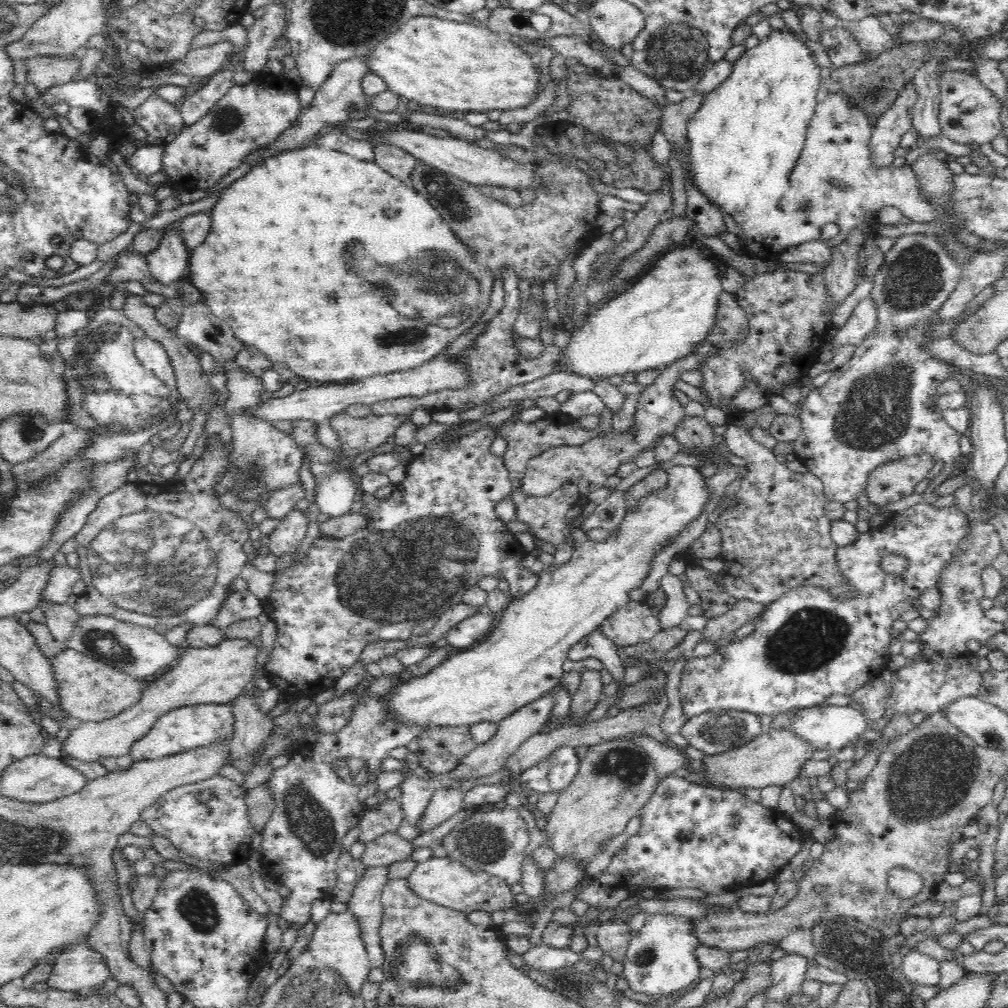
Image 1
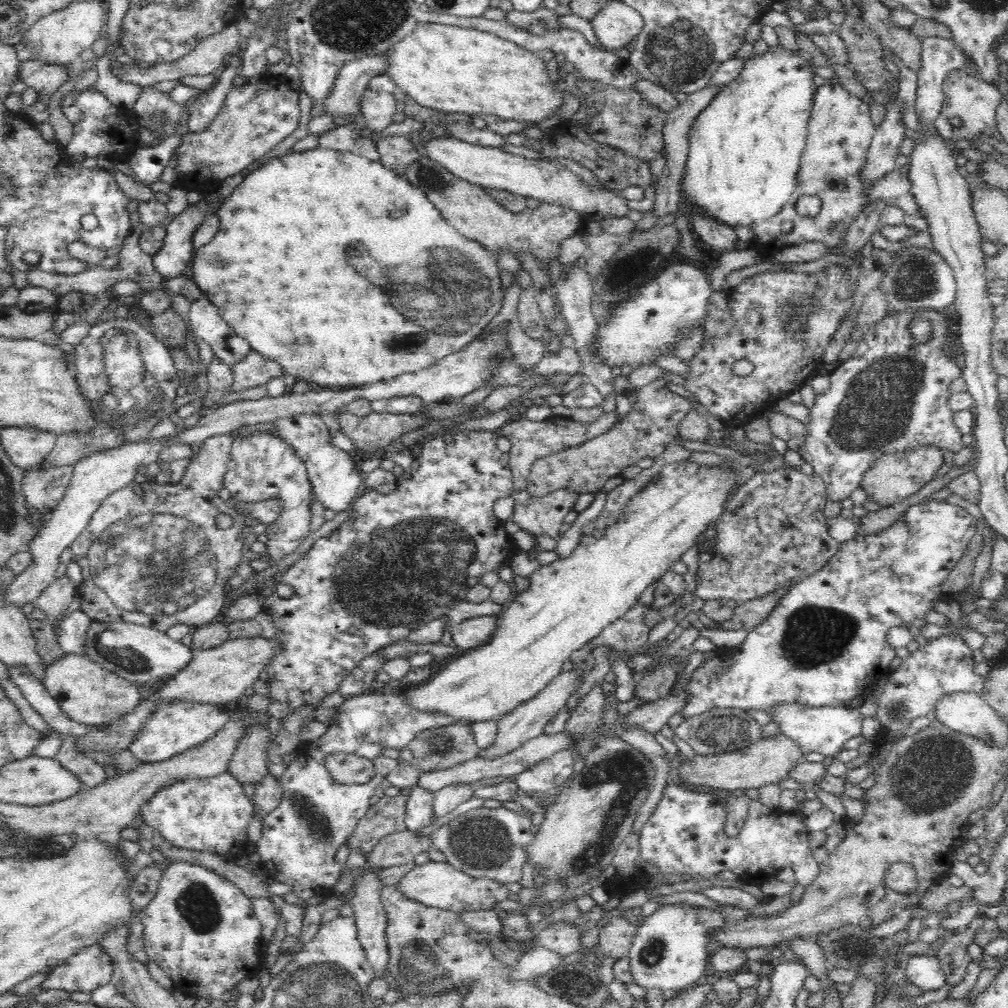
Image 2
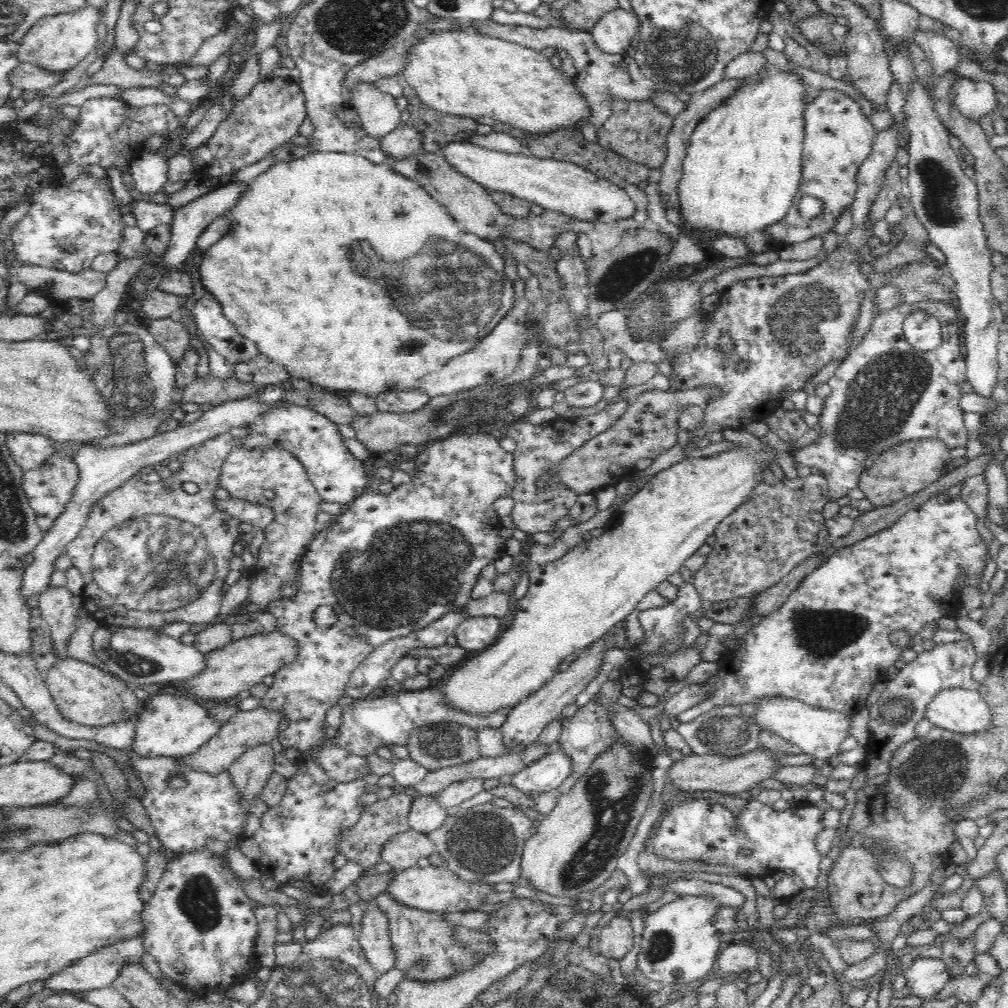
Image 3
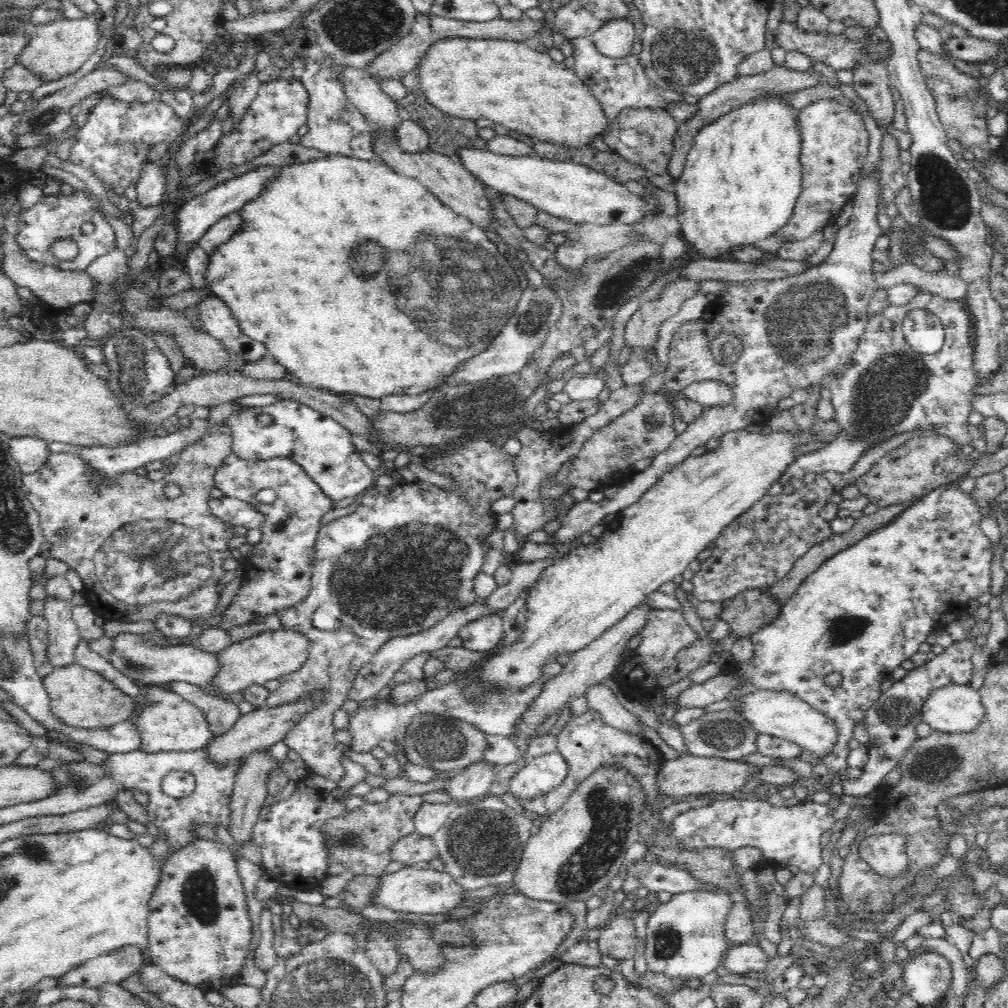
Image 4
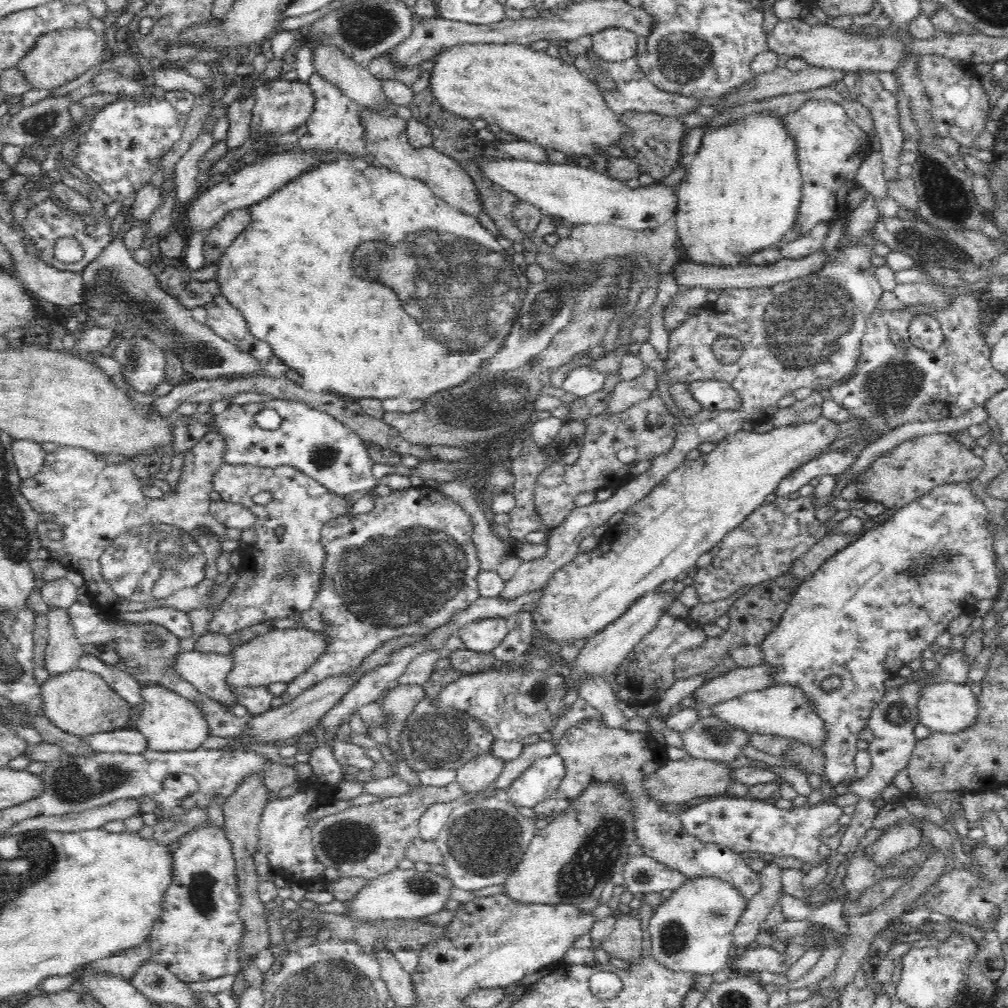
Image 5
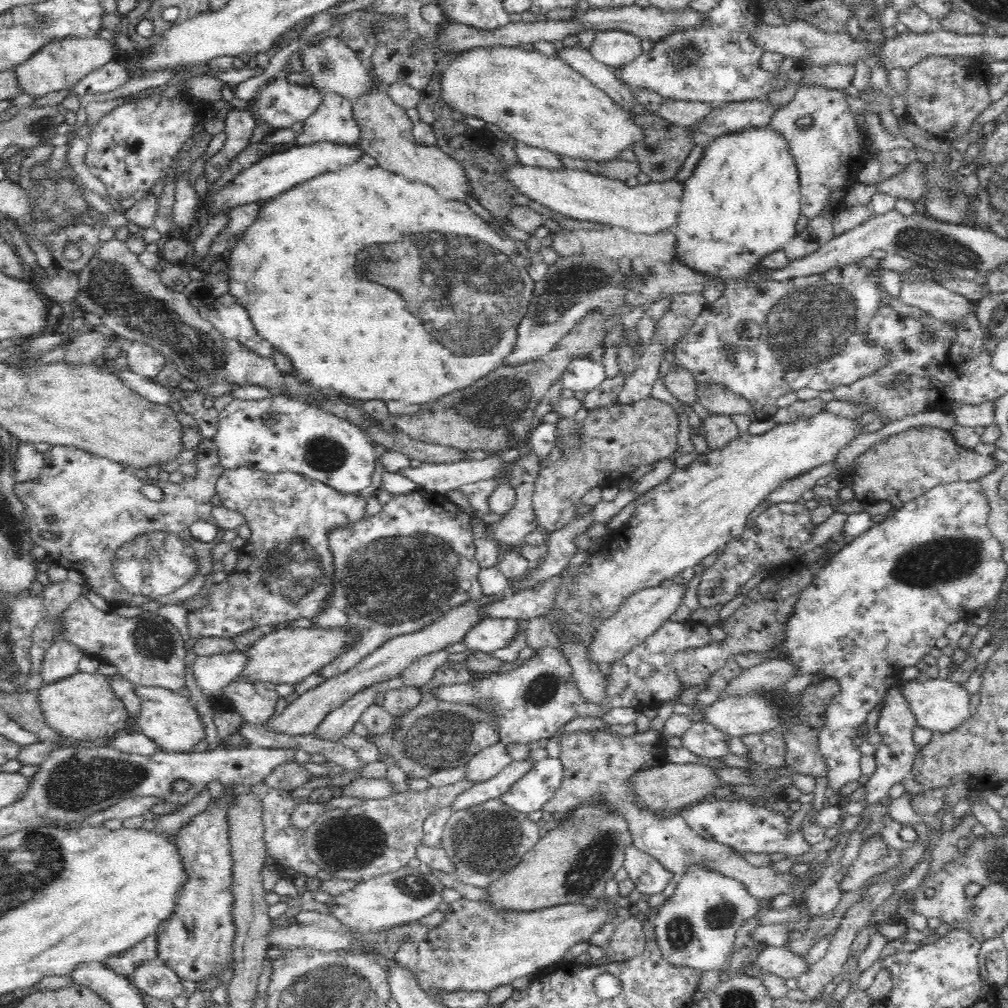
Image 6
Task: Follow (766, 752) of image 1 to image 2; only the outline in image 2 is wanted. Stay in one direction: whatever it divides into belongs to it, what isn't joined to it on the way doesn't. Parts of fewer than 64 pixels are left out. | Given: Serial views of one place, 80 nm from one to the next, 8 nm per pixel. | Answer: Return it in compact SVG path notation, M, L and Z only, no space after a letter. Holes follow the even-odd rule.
M777 734L774 737L768 737L758 740L751 747L744 748L743 750L736 752L726 752L722 755L698 755L694 757L694 762L688 764L688 766L682 766L680 768L680 778L688 780L688 784L692 786L708 786L708 788L720 788L721 791L732 791L736 794L744 793L749 788L762 788L770 784L779 784L784 780L790 778L790 772L794 770L794 766L798 766L801 763L804 755L808 752L802 751L800 745L794 743L791 739L784 737L782 734Z

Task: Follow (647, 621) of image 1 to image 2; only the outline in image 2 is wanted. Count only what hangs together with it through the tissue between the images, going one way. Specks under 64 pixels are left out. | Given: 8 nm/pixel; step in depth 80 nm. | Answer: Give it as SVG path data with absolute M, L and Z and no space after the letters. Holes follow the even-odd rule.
M634 604L624 616L616 618L612 624L604 626L604 630L578 650L570 654L569 660L579 663L583 660L594 662L594 654L591 650L597 646L613 646L617 652L638 653L639 648L649 641L652 628L645 622L645 613L649 606Z

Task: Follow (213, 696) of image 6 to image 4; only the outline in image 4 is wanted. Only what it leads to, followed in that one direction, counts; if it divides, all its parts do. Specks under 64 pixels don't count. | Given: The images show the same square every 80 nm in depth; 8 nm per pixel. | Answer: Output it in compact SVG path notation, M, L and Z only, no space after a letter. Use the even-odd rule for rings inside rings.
M120 632L114 638L104 636L103 639L88 642L88 648L96 654L110 661L116 669L130 677L134 682L142 684L143 687L161 685L170 681L184 681L200 687L207 693L227 699L238 705L242 698L242 692L226 695L220 693L220 689L214 685L218 672L222 670L222 661L214 653L198 650L193 645L167 644L167 646L150 647L137 639L139 634Z

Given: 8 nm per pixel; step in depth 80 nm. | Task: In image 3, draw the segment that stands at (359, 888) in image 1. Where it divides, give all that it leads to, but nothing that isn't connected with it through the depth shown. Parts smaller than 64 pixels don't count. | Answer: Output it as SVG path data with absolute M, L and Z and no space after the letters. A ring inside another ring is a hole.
M376 902L363 906L361 929L357 935L370 964L380 974L396 967L396 953L389 935L389 920Z

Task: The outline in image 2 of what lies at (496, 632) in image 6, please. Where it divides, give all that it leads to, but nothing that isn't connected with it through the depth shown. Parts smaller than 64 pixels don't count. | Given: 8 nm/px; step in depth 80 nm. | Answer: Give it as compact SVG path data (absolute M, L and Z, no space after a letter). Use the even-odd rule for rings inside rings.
M497 615L476 616L460 621L450 630L454 646L465 651L484 645L494 634L498 622Z

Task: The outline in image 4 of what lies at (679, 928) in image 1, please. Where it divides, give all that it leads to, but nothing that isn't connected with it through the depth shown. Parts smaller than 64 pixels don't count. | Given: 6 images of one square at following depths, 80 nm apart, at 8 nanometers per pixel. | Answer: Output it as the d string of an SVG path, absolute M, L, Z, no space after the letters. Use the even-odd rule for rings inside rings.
M709 885L707 889L692 889L673 894L669 902L657 903L653 906L646 927L646 940L644 958L648 969L656 972L664 972L671 977L702 978L710 972L714 972L724 962L730 941L726 937L726 924L732 914L732 906L736 900L732 893L726 889L720 889Z

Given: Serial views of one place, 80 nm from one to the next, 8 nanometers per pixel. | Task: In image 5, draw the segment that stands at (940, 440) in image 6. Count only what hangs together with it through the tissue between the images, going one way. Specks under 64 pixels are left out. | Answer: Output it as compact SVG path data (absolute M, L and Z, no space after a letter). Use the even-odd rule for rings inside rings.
M932 433L923 436L914 436L909 440L900 442L892 450L888 450L882 456L878 456L868 468L857 476L857 492L862 500L882 503L888 510L897 510L901 506L928 494L936 486L952 484L954 482L966 482L974 480L984 470L986 461L983 457L976 456L972 449L958 441L951 433Z

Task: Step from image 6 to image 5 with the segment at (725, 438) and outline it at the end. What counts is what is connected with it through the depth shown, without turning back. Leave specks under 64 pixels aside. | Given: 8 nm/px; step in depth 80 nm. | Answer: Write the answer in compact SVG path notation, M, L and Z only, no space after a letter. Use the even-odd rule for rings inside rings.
M868 196L866 198L866 202L862 204L862 206L858 206L856 210L854 210L854 218L850 220L850 224L848 224L848 230L846 230L846 234L842 236L842 239L846 237L853 237L856 235L858 239L860 239L860 244L858 247L851 247L848 251L845 251L841 254L841 258L836 260L834 263L828 264L822 271L804 276L800 279L790 280L789 282L783 284L774 284L768 287L759 287L759 288L726 288L722 289L718 293L718 299L713 301L712 303L707 303L700 313L697 316L694 316L692 319L689 319L678 331L670 334L669 346L668 346L668 358L665 362L666 372L665 372L665 381L668 384L672 384L672 381L688 381L694 382L695 380L723 380L724 382L729 382L731 388L734 388L743 401L743 406L738 411L701 411L700 413L696 413L688 418L687 426L685 430L678 432L678 438L676 438L676 442L674 444L674 448L670 450L670 452L666 452L666 454L662 454L662 456L656 456L654 460L651 462L650 468L644 471L643 473L635 476L630 481L626 482L622 487L619 489L613 489L613 494L610 498L599 501L593 502L590 505L580 506L574 508L572 510L572 514L560 524L560 526L551 529L550 532L547 533L547 541L544 543L546 544L547 551L546 554L542 558L536 559L535 561L522 562L522 566L518 568L518 572L514 574L514 576L510 579L505 581L504 590L500 592L502 597L512 597L516 598L516 596L520 596L521 594L539 589L540 587L544 587L548 580L554 576L554 572L558 572L562 566L566 566L569 562L572 562L574 558L580 552L580 547L584 542L583 539L592 536L593 530L598 528L598 526L608 525L608 520L614 516L614 514L618 514L618 512L624 513L628 510L633 504L636 504L636 501L642 500L649 492L652 492L652 489L662 482L670 472L674 472L682 462L686 459L686 454L690 452L690 450L694 450L694 448L698 448L698 446L703 442L720 442L724 440L726 436L731 434L736 434L736 432L742 430L742 426L744 422L751 421L753 424L759 425L763 422L770 421L771 418L778 412L779 406L778 401L787 395L792 395L795 390L799 388L809 388L813 391L818 391L821 393L823 390L829 390L831 387L834 387L837 383L850 380L850 378L854 378L856 376L856 372L858 372L858 364L860 364L860 358L862 358L862 338L867 330L867 323L868 320L872 317L872 314L878 308L878 302L880 302L880 298L882 298L883 289L880 287L878 278L876 277L876 270L871 264L871 256L872 256L872 248L874 246L873 240L871 240L871 236L869 236L869 230L873 227L873 224L878 220L877 210L875 209L875 199L872 196ZM719 338L735 338L736 340L740 341L743 346L742 354L738 360L732 364L724 364L724 362L720 362L718 358L716 358L716 353L714 353L714 342Z

